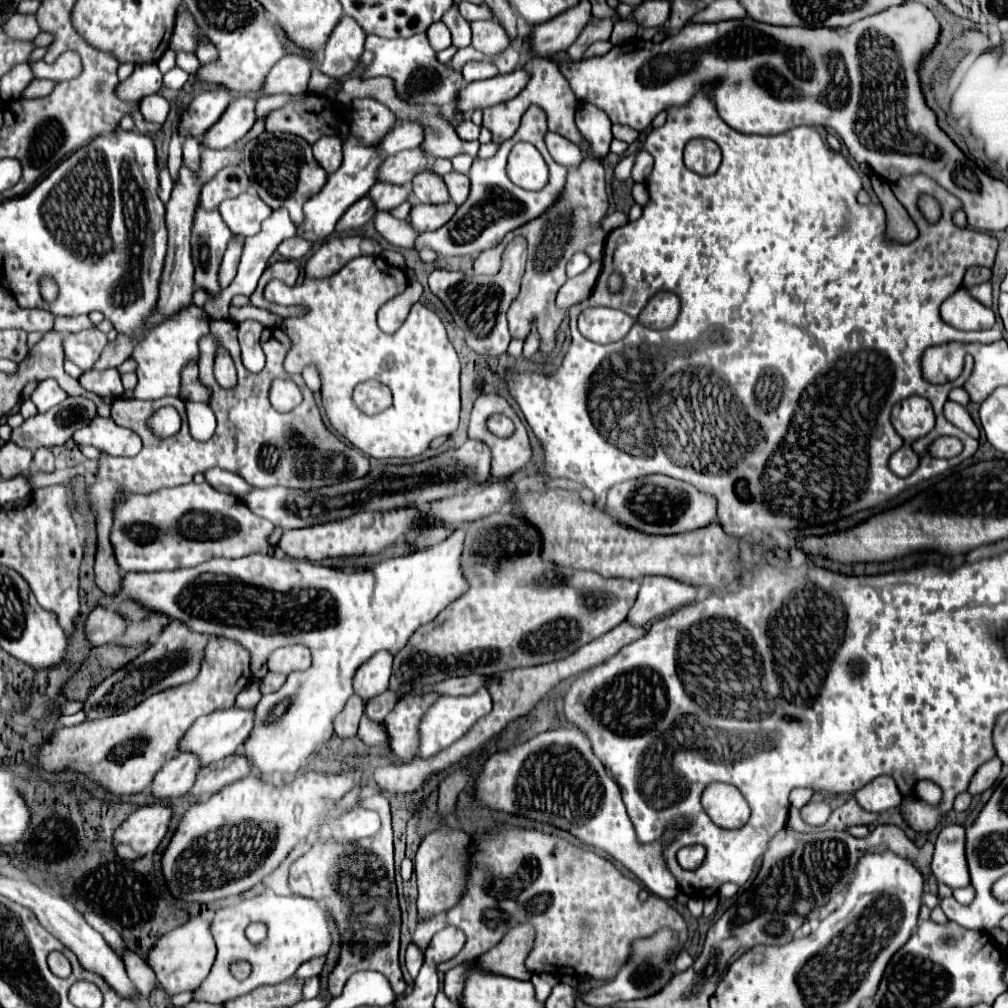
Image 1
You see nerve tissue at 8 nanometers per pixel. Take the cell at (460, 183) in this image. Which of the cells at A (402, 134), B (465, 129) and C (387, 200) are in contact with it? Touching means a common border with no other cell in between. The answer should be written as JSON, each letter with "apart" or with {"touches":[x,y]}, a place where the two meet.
{"A":"apart","B":"apart","C":"apart"}

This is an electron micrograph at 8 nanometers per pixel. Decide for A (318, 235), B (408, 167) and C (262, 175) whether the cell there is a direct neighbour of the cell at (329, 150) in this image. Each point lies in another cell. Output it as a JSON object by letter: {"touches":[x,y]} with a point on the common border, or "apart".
{"A":{"touches":[341,160]},"B":"apart","C":{"touches":[317,161]}}

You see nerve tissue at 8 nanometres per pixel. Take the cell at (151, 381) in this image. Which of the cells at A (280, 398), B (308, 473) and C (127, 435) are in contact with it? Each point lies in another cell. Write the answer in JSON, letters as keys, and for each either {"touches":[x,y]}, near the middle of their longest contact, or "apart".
{"A":"apart","B":{"touches":[202,337]},"C":"apart"}

